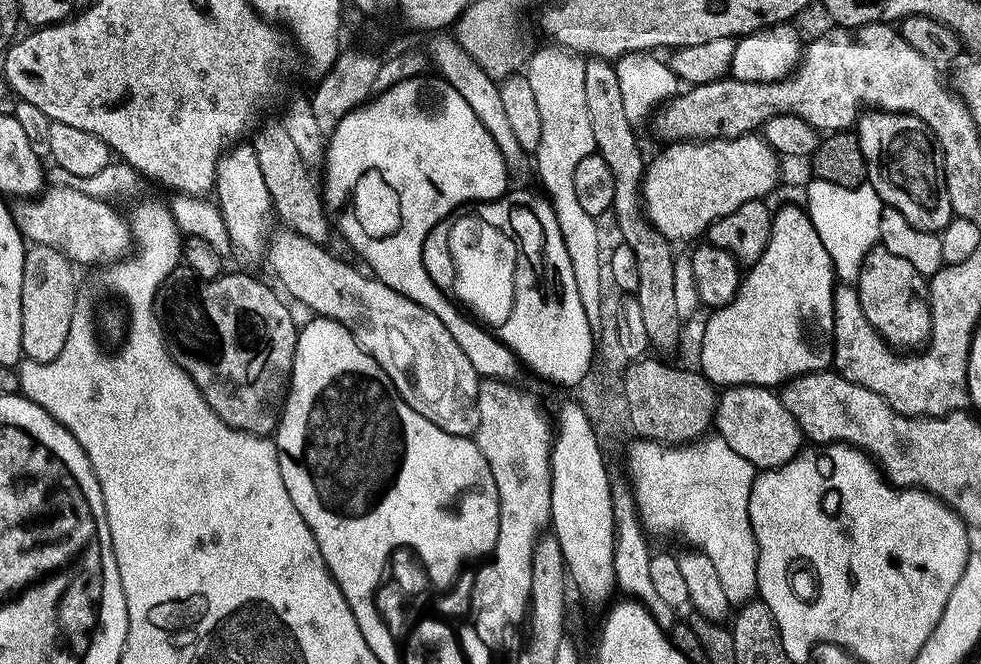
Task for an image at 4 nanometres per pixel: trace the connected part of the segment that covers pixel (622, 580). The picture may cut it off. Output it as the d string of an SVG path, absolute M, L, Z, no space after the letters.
M613 483L612 501L614 502L614 522L616 523L616 537L614 538L616 587L627 599L638 600L643 606L650 606L649 614L653 618L658 618L658 622L662 622L662 629L671 629L673 624L670 623L670 618L678 618L678 612L677 609L666 606L666 602L662 602L662 597L652 585L650 558L654 552L653 549L648 549L649 537L646 535L645 525L640 522L640 511L636 509L636 498L632 495L631 487L627 483Z

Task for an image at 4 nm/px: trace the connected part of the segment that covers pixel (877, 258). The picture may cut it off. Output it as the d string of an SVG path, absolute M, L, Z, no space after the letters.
M882 246L869 250L862 262L860 277L854 285L862 302L862 314L876 333L896 350L916 350L927 345L932 334L932 300L928 296L928 280L906 258L890 254Z

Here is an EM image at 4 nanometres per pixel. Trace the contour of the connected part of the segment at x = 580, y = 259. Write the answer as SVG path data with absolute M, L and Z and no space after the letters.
M547 47L538 49L526 60L526 75L542 118L541 142L534 151L536 172L558 218L558 230L562 230L562 242L566 242L566 254L570 254L574 282L578 282L578 298L588 319L596 322L600 316L600 299L604 296L604 280L600 277L600 228L596 225L599 224L597 217L582 210L574 190L574 170L589 153L587 147L576 148L576 128L584 130L588 126L585 57L566 48Z

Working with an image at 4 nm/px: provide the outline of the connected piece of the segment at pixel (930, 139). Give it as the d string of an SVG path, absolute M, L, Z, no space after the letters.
M869 109L857 119L856 135L867 164L867 183L879 194L885 207L899 210L915 228L934 233L943 231L951 222L954 213L946 192L944 161L935 133L917 116Z

